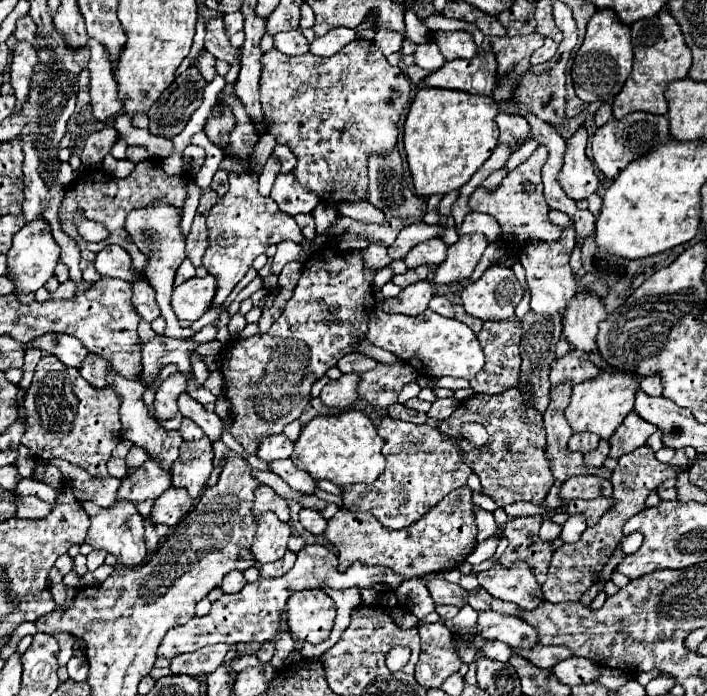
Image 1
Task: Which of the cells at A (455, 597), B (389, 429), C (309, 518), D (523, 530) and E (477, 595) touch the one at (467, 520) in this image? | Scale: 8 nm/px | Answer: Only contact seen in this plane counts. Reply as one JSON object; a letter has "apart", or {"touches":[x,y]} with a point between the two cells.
{"A":{"touches":[433,572]},"B":{"touches":[402,528]},"C":{"touches":[325,529]},"D":"apart","E":"apart"}

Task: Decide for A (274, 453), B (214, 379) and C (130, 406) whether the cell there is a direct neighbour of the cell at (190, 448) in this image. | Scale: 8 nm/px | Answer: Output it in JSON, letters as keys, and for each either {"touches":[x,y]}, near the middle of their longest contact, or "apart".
{"A":"apart","B":"apart","C":{"touches":[177,457]}}

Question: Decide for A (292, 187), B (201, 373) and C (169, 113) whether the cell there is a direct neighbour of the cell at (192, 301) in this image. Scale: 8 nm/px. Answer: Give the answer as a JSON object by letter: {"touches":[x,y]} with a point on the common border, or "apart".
{"A":"apart","B":"apart","C":"apart"}

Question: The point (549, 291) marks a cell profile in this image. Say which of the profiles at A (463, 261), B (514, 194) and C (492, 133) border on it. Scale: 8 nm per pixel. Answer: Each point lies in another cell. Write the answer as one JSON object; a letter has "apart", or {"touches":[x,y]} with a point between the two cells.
{"A":"apart","B":{"touches":[541,241]},"C":"apart"}

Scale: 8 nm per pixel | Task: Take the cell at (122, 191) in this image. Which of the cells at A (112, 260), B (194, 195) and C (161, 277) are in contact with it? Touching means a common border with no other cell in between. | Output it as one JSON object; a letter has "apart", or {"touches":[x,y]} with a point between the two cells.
{"A":{"touches":[126,251]},"B":{"touches":[185,194]},"C":{"touches":[130,236]}}

